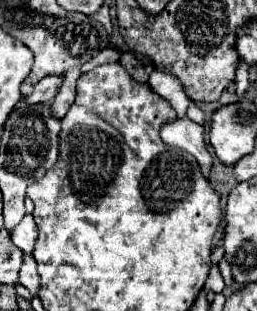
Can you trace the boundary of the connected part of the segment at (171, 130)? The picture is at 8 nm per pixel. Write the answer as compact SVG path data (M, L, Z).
M189 117L175 119L173 123L165 123L161 127L161 139L169 147L177 147L177 149L183 149L183 151L191 153L197 159L197 163L201 167L201 173L205 177L209 177L211 167L213 167L213 159L211 159L211 153L207 151L203 135L205 135L203 125L193 123Z

